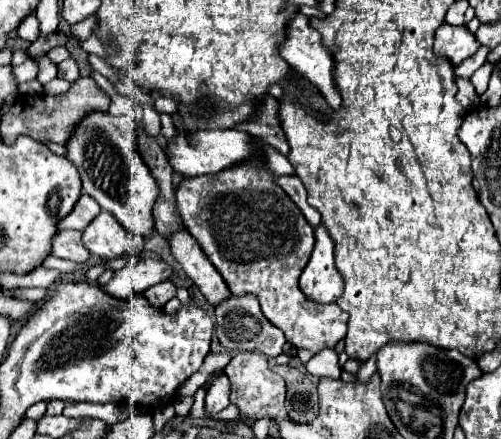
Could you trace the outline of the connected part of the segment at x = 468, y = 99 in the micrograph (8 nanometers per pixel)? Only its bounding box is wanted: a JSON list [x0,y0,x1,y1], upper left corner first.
[456,77,480,111]

